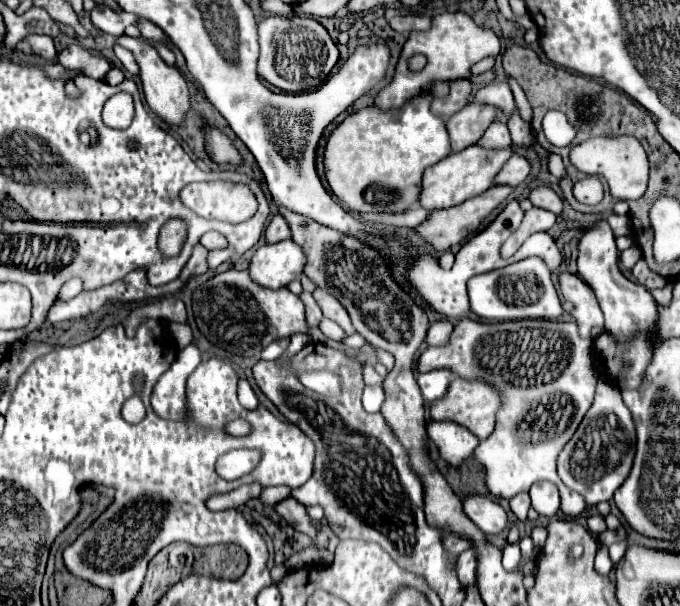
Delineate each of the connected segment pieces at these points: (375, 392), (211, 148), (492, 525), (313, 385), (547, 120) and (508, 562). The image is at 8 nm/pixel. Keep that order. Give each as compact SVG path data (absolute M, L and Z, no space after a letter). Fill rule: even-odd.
M366 386L364 388L364 408L370 413L380 412L381 406L385 400L385 393L383 386Z
M208 130L206 132L206 152L218 162L218 164L240 164L240 154L238 150L232 146L232 142L228 140L226 134L218 132L218 130Z
M464 496L462 510L484 534L500 534L510 526L504 508L488 496Z
M310 372L310 374L300 374L300 380L306 388L318 390L320 394L336 396L340 394L340 380L332 372Z
M548 112L544 116L542 128L544 128L546 138L554 146L570 146L570 142L576 136L576 128L572 128L572 124L568 124L568 118L562 112Z
M506 544L502 564L504 564L506 570L516 570L516 568L520 568L520 564L522 564L522 556L520 556L520 548L518 548L518 544Z

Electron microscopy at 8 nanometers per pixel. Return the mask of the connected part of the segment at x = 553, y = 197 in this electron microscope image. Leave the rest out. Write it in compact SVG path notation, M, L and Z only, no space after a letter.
M536 186L536 188L532 188L528 198L538 208L546 208L546 210L550 210L554 214L562 212L562 198L552 188L548 188L548 186Z

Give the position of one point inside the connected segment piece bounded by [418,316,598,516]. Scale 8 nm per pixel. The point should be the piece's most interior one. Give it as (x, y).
(544, 372)

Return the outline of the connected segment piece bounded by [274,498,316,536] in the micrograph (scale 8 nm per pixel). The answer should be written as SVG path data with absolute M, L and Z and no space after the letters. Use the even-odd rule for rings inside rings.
M286 498L286 500L278 502L278 504L274 506L274 510L276 510L290 526L294 526L298 532L304 532L304 534L308 534L308 536L316 536L316 528L312 526L304 504L296 502L294 498Z

